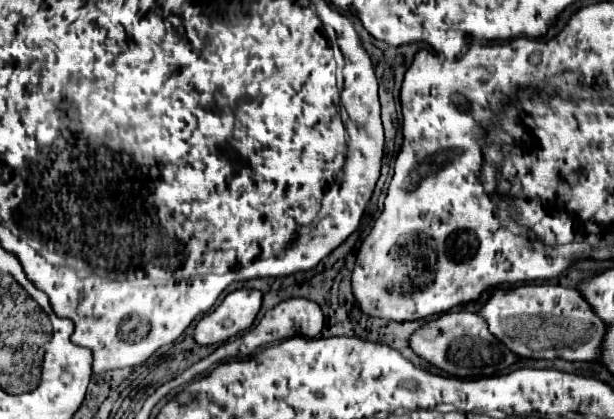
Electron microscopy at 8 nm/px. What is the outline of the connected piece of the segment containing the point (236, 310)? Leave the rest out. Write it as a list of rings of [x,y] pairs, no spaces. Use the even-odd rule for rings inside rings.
[[[239,289],[229,293],[217,309],[207,313],[195,327],[195,339],[201,345],[221,343],[251,327],[259,313],[263,293],[257,289]]]

